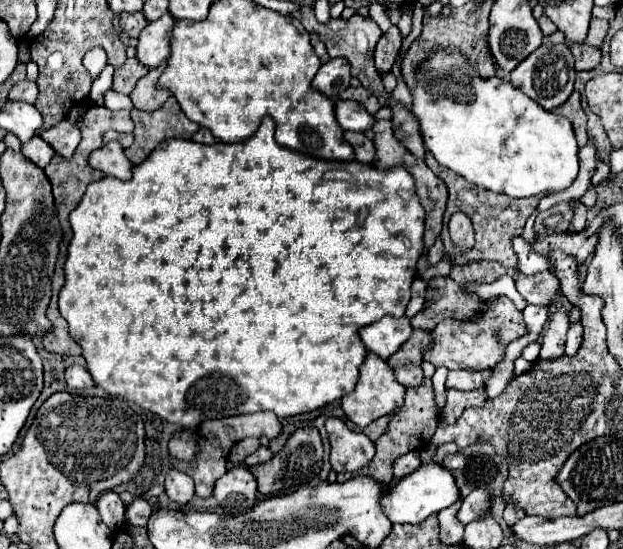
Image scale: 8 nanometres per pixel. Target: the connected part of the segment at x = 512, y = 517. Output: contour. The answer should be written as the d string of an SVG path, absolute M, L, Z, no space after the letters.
M506 503L506 509L503 512L503 518L508 526L513 526L524 517L524 511L516 509L512 503Z

